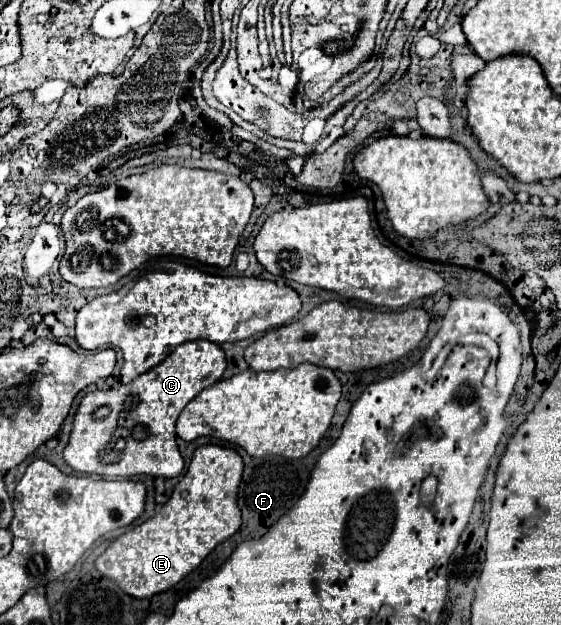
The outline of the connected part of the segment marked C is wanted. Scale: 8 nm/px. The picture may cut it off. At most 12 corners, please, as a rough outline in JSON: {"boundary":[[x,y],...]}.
{"boundary":[[192,340],[130,384],[86,394],[64,448],[76,472],[178,476],[174,424],[218,382]]}

